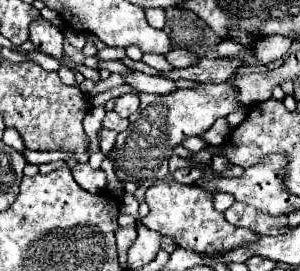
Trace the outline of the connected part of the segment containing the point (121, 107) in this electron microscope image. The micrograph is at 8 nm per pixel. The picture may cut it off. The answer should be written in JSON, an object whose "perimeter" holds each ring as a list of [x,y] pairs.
{"perimeter":[[[123,94],[117,98],[117,104],[115,104],[115,112],[123,118],[129,118],[133,112],[137,112],[139,108],[139,96],[135,94]]]}

